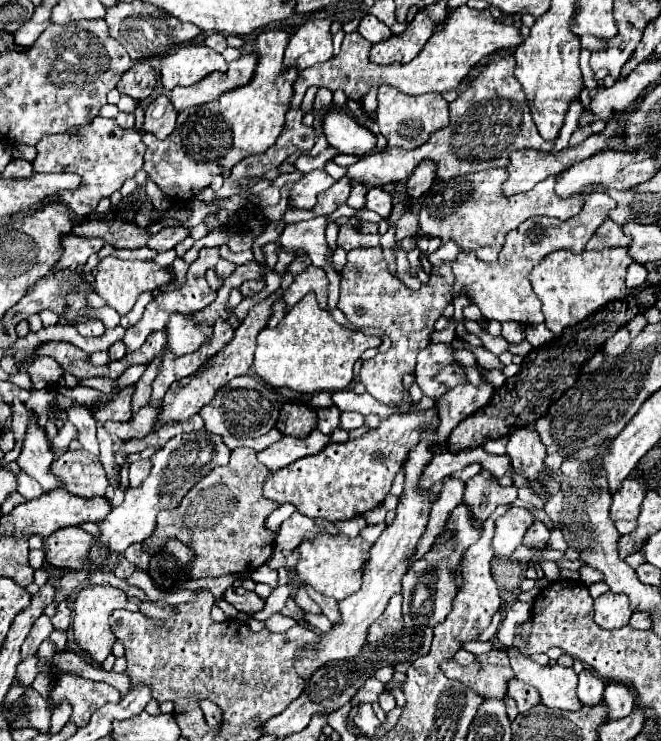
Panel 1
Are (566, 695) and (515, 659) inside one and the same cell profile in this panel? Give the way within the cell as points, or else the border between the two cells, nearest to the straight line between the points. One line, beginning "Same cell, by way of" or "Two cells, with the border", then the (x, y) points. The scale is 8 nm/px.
Same cell, by way of (540, 678)

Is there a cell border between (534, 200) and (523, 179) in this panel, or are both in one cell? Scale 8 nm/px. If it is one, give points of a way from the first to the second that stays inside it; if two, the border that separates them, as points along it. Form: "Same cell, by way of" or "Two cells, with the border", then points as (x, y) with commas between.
Two cells, with the border (506, 169), (507, 178), (503, 181), (501, 191), (507, 197), (529, 192), (538, 182), (542, 182), (542, 180), (546, 180), (550, 176), (556, 177)

